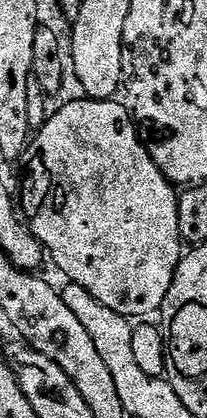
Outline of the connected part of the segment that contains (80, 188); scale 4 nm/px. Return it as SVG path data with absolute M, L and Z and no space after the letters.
M78 97L79 99L75 99L72 103L67 103L64 105L60 111L55 111L51 116L47 119L47 124L44 125L43 128L40 129L39 132L37 130L34 132L33 138L26 144L25 147L25 156L27 155L27 176L23 179L23 203L21 199L21 207L24 211L32 211L35 214L35 223L33 222L33 231L35 235L38 236L39 242L43 244L48 252L53 253L55 251L55 263L60 267L61 270L64 271L68 276L66 277L70 282L76 283L77 285L81 285L84 289L92 295L93 298L99 299L103 305L108 307L109 309L113 309L118 313L118 315L126 315L128 317L134 317L134 315L143 315L139 317L151 317L151 314L158 312L160 308L162 308L163 302L165 301L165 293L169 293L169 285L173 285L173 277L175 276L175 270L177 269L177 265L179 264L180 259L183 258L185 254L185 243L183 239L179 236L178 231L178 203L180 196L177 194L176 188L169 182L168 179L163 176L161 173L161 169L158 165L153 161L153 157L151 156L148 144L143 144L141 140L139 140L139 131L140 128L137 126L136 120L133 118L130 110L126 106L123 107L116 101L114 98L110 99L88 99L86 97Z

